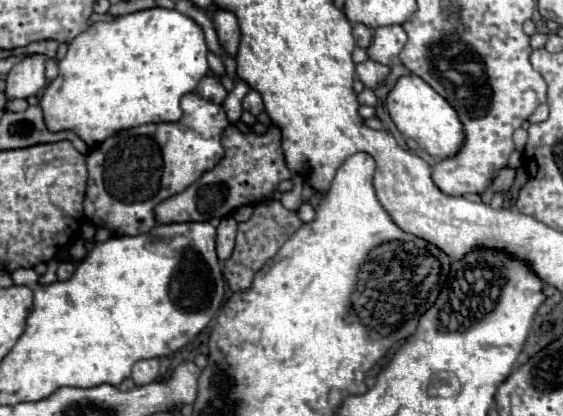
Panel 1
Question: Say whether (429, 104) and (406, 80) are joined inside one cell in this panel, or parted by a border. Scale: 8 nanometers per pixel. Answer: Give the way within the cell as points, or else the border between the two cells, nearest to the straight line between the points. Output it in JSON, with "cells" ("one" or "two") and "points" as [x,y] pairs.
{"cells":"one","points":[[420,96]]}

